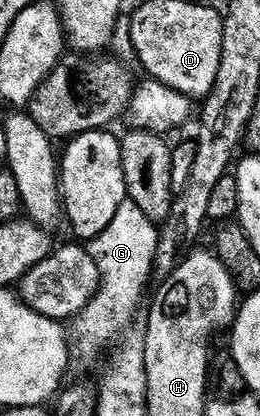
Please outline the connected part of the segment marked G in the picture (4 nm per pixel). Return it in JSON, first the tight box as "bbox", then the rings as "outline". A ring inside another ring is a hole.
{"bbox":[75,198,159,352],"outline":[[[126,198],[123,206],[119,206],[119,214],[111,218],[111,226],[88,241],[88,250],[101,271],[101,287],[94,299],[75,317],[77,336],[81,339],[83,351],[97,352],[107,347],[132,326],[141,308],[145,287],[155,272],[149,266],[149,256],[159,256],[153,250],[153,240],[159,236],[157,228],[158,225],[149,220],[143,210],[139,210],[134,200]]]}

